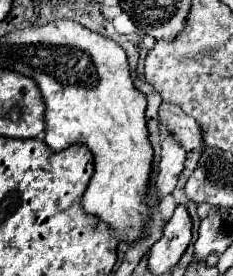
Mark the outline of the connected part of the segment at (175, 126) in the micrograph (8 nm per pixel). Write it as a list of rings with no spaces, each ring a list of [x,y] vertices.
[[[163,102],[159,108],[159,120],[161,124],[185,146],[187,150],[187,162],[185,168],[193,172],[197,168],[199,156],[203,154],[203,130],[199,128],[199,122],[191,116],[187,116],[179,106],[171,102]]]

